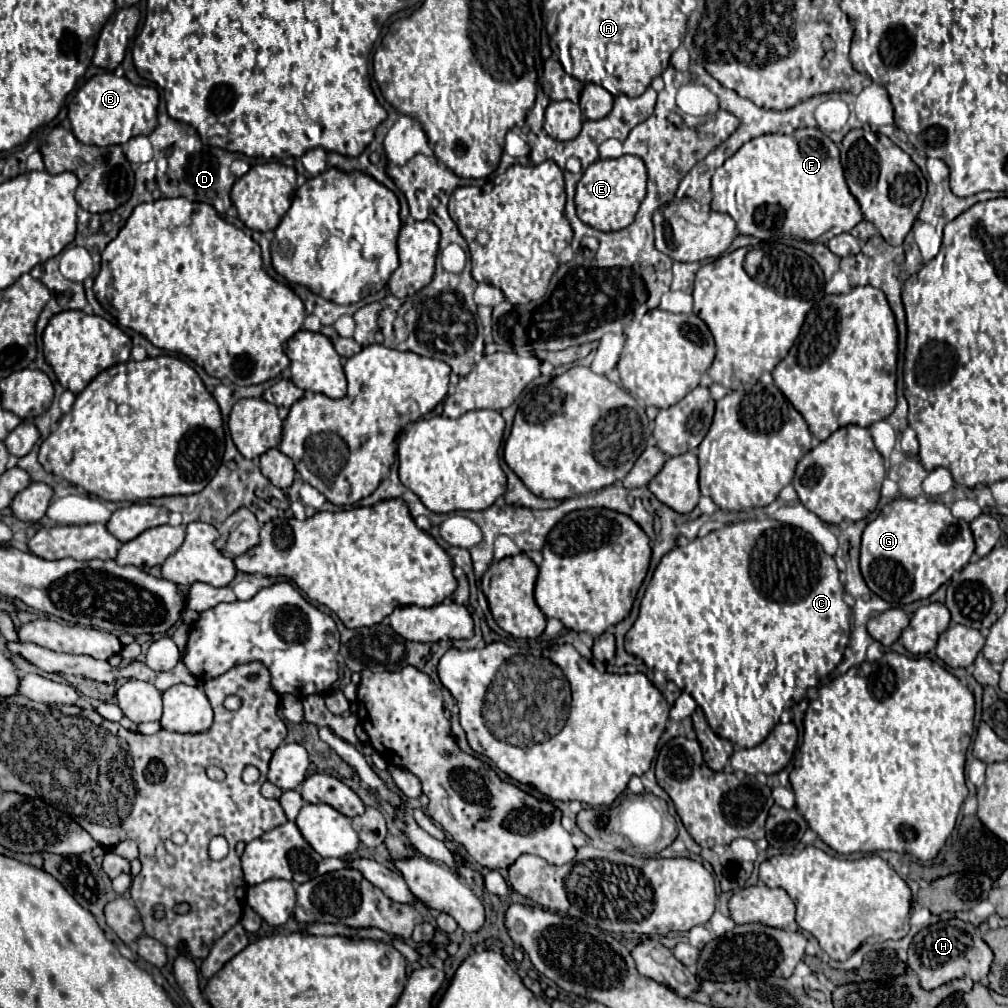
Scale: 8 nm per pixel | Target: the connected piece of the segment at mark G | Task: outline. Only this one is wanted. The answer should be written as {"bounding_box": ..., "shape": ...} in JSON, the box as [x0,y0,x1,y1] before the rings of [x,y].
{"bounding_box":[860,500,974,606],"shape":[[[892,500],[862,534],[860,572],[868,588],[882,600],[902,606],[934,594],[974,554],[974,538],[966,520],[954,518],[942,502]]]}

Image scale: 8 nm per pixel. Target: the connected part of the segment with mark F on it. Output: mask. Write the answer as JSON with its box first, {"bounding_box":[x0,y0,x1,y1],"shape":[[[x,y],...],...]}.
{"bounding_box":[711,128,862,242],"shape":[[[818,128],[752,138],[714,172],[711,193],[714,212],[730,214],[740,234],[760,240],[774,236],[828,242],[862,220],[858,202],[846,186],[840,152]]]}

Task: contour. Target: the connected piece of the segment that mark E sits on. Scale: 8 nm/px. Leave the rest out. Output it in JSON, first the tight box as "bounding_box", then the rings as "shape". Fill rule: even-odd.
{"bounding_box":[576,156,646,232],"shape":[[[620,156],[616,160],[596,160],[576,184],[578,218],[600,232],[618,232],[634,222],[640,202],[646,194],[646,166],[638,156]]]}

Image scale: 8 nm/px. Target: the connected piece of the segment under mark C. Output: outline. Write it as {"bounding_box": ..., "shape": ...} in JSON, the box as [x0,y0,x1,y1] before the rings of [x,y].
{"bounding_box":[626,518,850,750],"shape":[[[764,518],[764,520],[746,520],[746,522],[736,522],[722,526],[720,530],[710,532],[704,538],[696,538],[688,542],[686,546],[676,546],[670,550],[666,556],[662,556],[646,592],[640,602],[640,614],[634,622],[634,626],[626,634],[626,652],[644,660],[644,664],[652,670],[662,670],[666,672],[668,680],[672,680],[682,692],[688,692],[696,704],[704,710],[704,716],[710,724],[710,728],[720,736],[730,740],[738,750],[754,748],[760,744],[770,730],[780,722],[780,714],[790,706],[792,698],[802,700],[806,696],[806,690],[812,686],[818,686],[818,682],[828,676],[838,662],[844,656],[848,638],[850,638],[850,608],[842,600],[844,588],[838,578],[838,568],[832,556],[828,556],[814,538],[800,530],[792,528],[788,524],[780,524],[778,520]]]}

